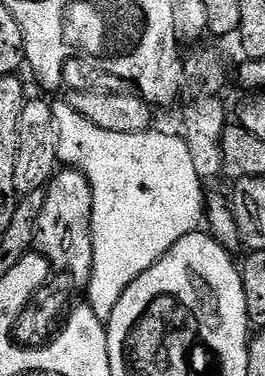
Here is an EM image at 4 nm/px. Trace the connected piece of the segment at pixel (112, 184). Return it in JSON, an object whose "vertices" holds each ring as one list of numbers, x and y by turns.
{"vertices":[[72,104,53,105,55,123,59,127,57,160,77,169,91,183,93,188,93,270,87,290,87,304,95,311,97,318,108,323,115,303,161,258,179,239,202,228,206,194,201,194,203,182,191,163,191,151,187,151,184,136,173,133,120,133,109,131,91,123,79,115]]}

